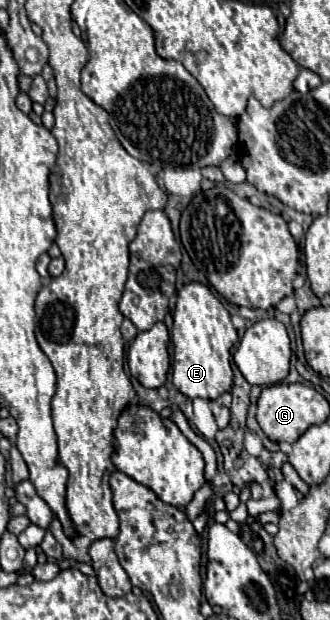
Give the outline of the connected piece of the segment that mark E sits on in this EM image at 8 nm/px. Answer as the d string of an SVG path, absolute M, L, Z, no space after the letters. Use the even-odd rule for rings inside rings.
M188 283L178 291L174 309L174 387L188 399L218 399L234 385L230 367L230 351L238 335L230 321L230 313L202 283Z

